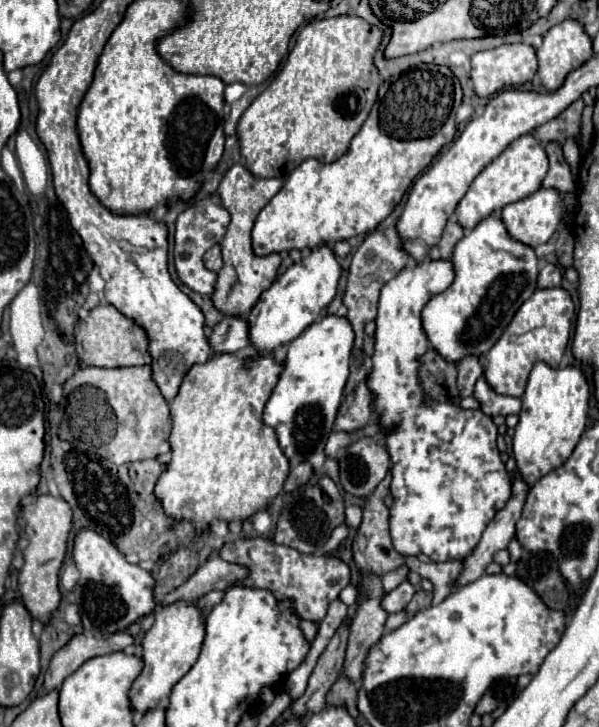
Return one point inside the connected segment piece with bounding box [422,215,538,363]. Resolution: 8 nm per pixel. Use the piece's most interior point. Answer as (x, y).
(495, 274)

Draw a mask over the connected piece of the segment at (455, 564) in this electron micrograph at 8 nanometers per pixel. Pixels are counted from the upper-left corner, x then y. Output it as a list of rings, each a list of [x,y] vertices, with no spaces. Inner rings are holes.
[[[406,557],[404,559],[406,567],[410,571],[416,571],[420,577],[432,581],[433,603],[440,603],[454,591],[454,583],[458,581],[464,563],[460,561],[446,561],[446,563],[434,563],[434,561],[418,561],[416,557]]]

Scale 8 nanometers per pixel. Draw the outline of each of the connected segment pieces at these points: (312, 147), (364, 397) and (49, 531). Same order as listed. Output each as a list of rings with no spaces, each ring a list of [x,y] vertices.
[[[358,15],[314,19],[302,27],[296,45],[290,51],[280,73],[252,101],[252,105],[246,109],[246,113],[238,123],[242,157],[246,159],[248,169],[256,173],[256,177],[284,179],[284,175],[288,175],[308,157],[320,157],[320,161],[330,163],[348,151],[352,137],[360,131],[372,105],[378,99],[382,77],[374,65],[374,55],[382,39],[384,39],[382,29],[370,25],[366,19]]]
[[[362,379],[358,383],[358,387],[346,395],[344,405],[340,407],[338,417],[336,417],[336,429],[356,431],[356,429],[364,427],[370,419],[372,405],[374,405],[374,395],[368,387],[368,381]]]
[[[40,495],[36,499],[36,505],[30,505],[22,511],[28,525],[24,527],[24,533],[28,535],[28,547],[24,549],[24,567],[18,577],[20,597],[24,607],[30,611],[30,615],[46,625],[54,611],[60,605],[60,589],[58,589],[58,573],[66,557],[68,547],[68,535],[72,527],[72,509],[64,499],[56,499],[52,495]]]

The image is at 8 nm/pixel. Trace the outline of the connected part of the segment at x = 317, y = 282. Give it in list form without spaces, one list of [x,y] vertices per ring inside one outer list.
[[[328,243],[310,249],[308,257],[302,257],[300,263],[290,265],[272,283],[272,287],[260,295],[260,301],[248,315],[252,345],[260,353],[272,353],[276,347],[296,339],[312,321],[318,319],[320,311],[334,299],[340,273],[340,263]]]

